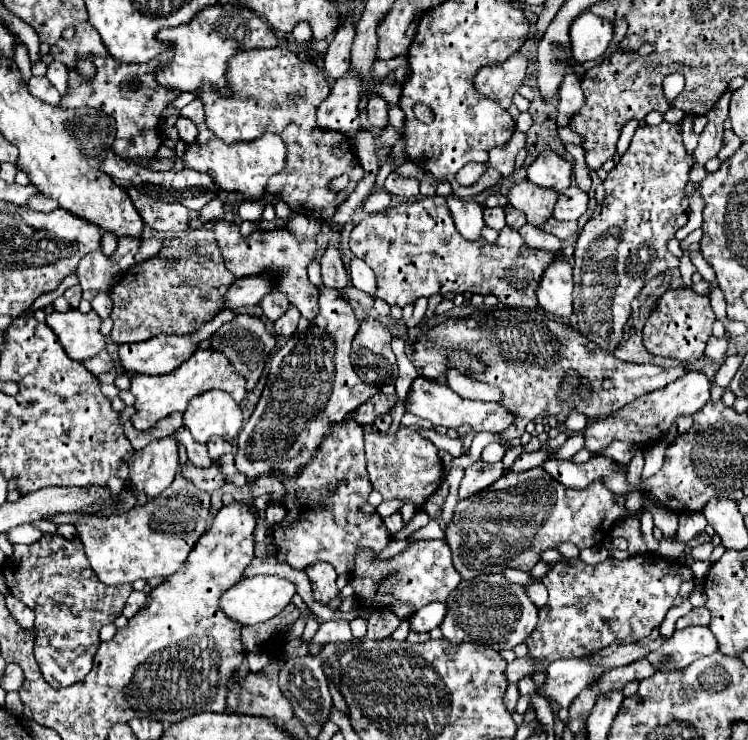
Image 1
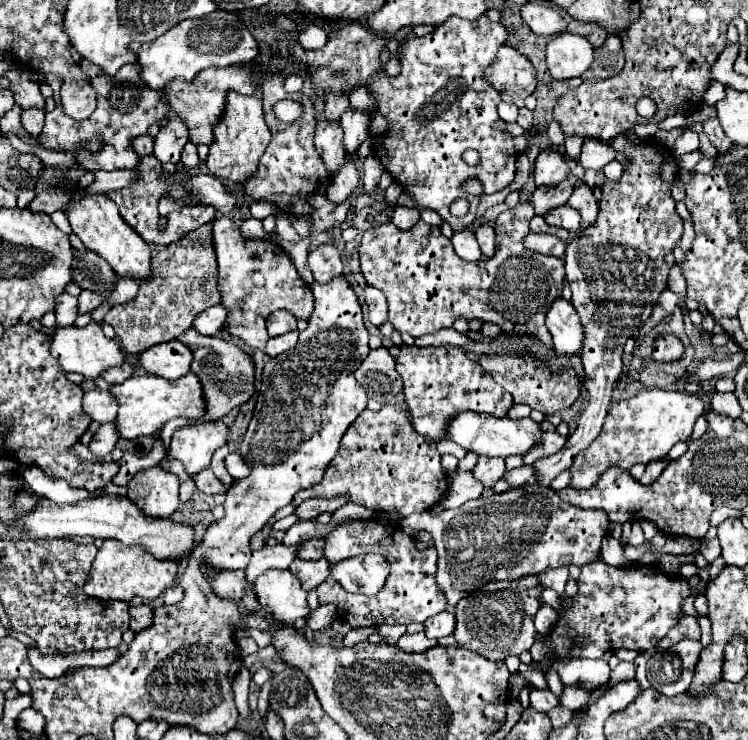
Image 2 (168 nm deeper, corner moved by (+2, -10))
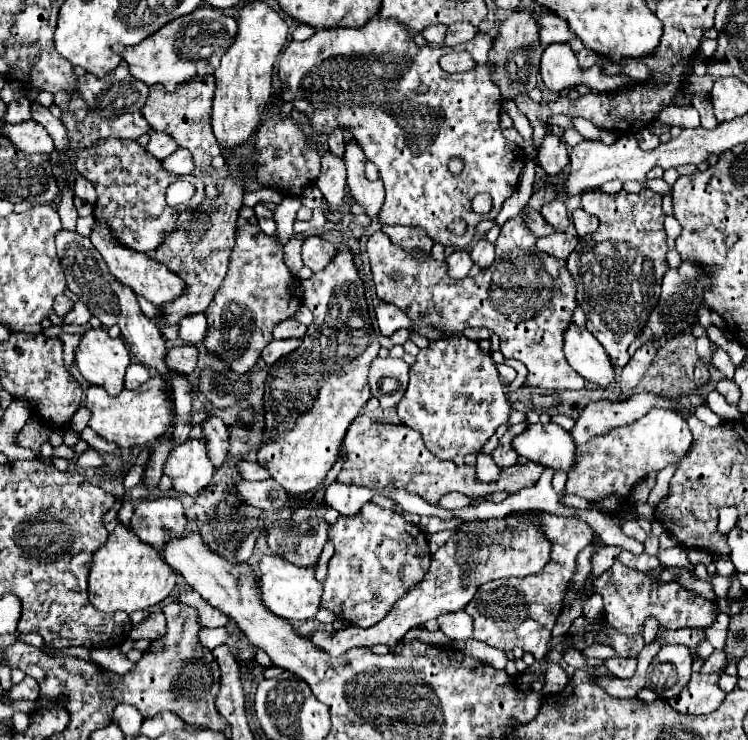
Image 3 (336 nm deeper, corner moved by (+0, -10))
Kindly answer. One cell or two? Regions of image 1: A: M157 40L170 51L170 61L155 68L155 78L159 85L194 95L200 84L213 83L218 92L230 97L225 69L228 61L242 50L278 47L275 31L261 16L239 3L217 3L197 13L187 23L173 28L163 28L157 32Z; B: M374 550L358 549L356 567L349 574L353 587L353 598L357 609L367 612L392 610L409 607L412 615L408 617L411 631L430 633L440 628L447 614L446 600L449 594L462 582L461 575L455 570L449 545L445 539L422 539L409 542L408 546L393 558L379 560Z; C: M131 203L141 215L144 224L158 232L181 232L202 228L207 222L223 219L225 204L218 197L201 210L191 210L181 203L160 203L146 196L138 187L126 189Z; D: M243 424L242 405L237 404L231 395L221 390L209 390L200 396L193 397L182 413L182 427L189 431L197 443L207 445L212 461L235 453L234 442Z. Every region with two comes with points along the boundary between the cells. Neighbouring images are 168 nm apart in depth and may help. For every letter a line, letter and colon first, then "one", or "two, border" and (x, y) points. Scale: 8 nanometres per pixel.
A: one
B: two, border (445, 603), (427, 603), (412, 613)
C: one
D: two, border (233, 443), (223, 437), (214, 435), (206, 444)

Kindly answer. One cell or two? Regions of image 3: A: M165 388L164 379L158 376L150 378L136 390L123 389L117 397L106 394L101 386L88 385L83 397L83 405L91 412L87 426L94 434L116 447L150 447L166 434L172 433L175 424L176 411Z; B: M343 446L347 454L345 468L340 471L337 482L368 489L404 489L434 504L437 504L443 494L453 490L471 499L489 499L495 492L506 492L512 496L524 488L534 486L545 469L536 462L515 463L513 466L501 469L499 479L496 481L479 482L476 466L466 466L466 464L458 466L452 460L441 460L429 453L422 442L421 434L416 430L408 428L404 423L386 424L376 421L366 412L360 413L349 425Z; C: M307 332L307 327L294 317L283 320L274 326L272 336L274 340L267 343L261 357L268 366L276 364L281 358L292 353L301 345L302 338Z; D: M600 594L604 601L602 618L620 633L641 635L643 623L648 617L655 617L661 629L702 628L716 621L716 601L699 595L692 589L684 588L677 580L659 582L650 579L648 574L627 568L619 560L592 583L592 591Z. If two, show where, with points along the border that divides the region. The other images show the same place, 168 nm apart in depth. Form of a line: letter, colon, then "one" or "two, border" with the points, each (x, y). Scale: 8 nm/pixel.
A: one
B: one
C: two, border (274, 339), (289, 337), (301, 339)
D: one

